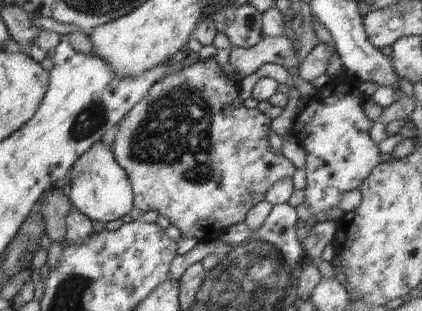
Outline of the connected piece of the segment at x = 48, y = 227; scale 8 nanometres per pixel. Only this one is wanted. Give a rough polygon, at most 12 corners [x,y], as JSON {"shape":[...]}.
{"shape":[[48,189],[36,203],[51,241],[65,243],[66,194]]}

